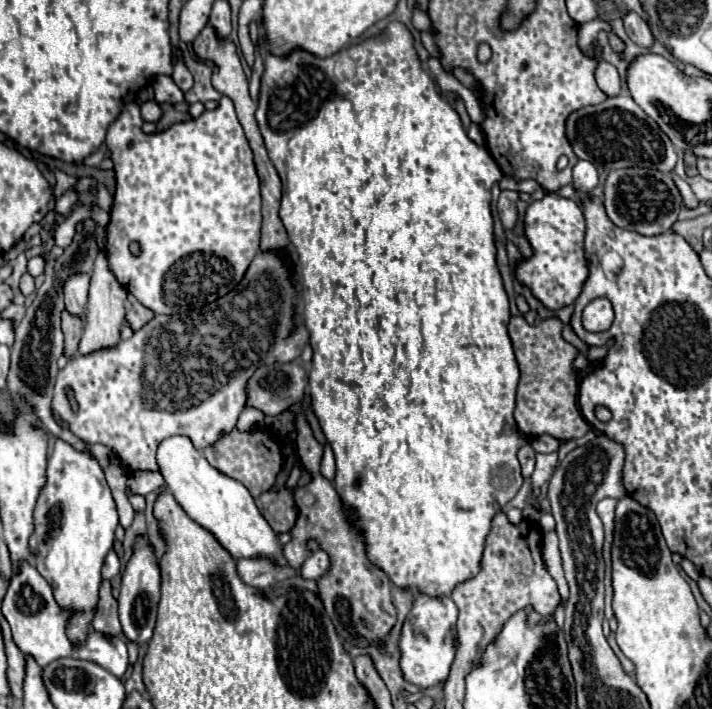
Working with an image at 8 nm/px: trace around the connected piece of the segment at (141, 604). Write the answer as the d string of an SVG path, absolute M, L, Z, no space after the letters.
M138 534L134 538L134 552L126 564L126 570L122 574L122 588L118 598L118 614L122 622L122 630L126 638L134 642L148 642L156 624L156 610L160 602L160 566L158 558L154 554L154 546L150 544L146 534Z

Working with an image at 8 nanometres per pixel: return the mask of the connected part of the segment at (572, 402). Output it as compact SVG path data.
M524 316L510 318L508 334L514 344L516 360L520 366L520 382L516 394L514 418L526 438L550 434L554 438L580 438L590 430L590 424L578 412L578 374L572 370L576 348L568 344L562 334L562 322L548 318L540 324L530 326Z

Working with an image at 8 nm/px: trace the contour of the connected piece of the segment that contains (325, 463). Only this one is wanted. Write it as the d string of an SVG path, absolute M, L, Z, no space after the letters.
M326 448L324 450L324 458L322 458L322 468L320 468L320 472L322 472L322 476L324 478L328 478L328 480L332 480L334 478L334 456L332 456L332 450L330 448Z

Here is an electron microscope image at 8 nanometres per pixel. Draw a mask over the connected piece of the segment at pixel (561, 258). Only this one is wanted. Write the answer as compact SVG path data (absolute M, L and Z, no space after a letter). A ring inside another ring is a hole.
M546 194L538 202L530 202L524 216L524 232L534 250L530 258L516 264L514 276L520 284L528 286L548 310L560 310L578 300L590 272L584 252L584 216L574 200Z

